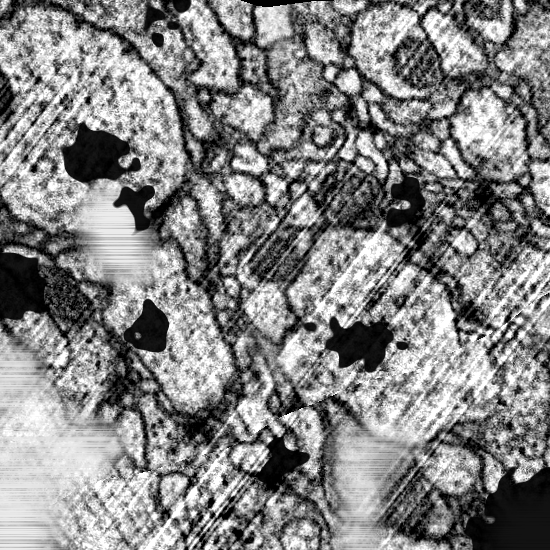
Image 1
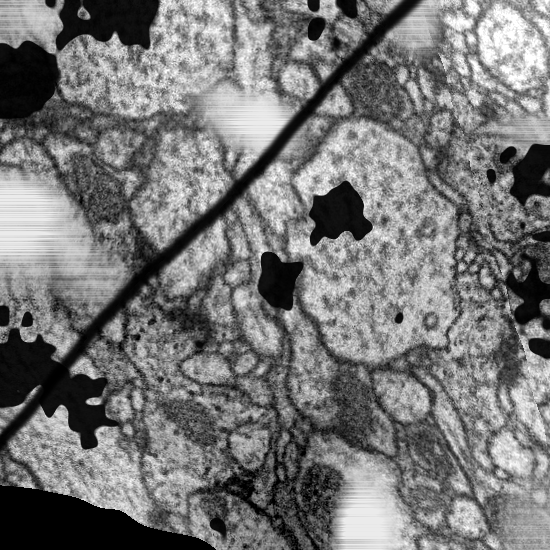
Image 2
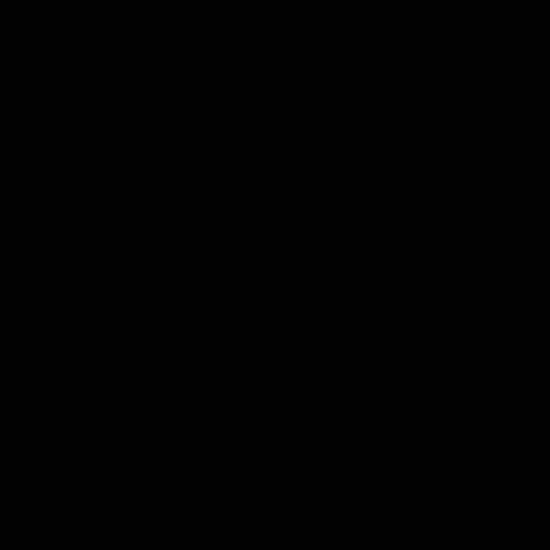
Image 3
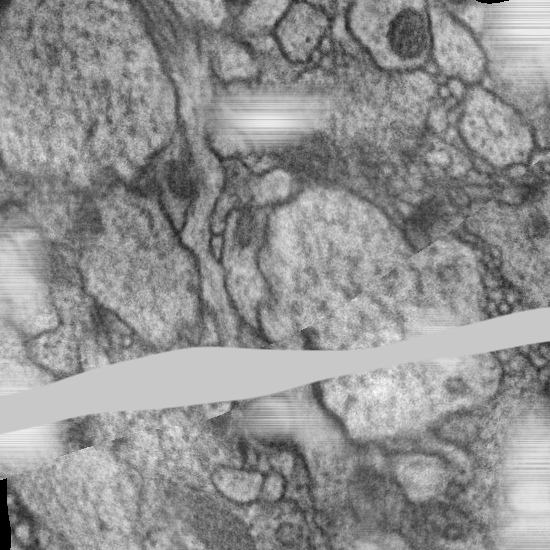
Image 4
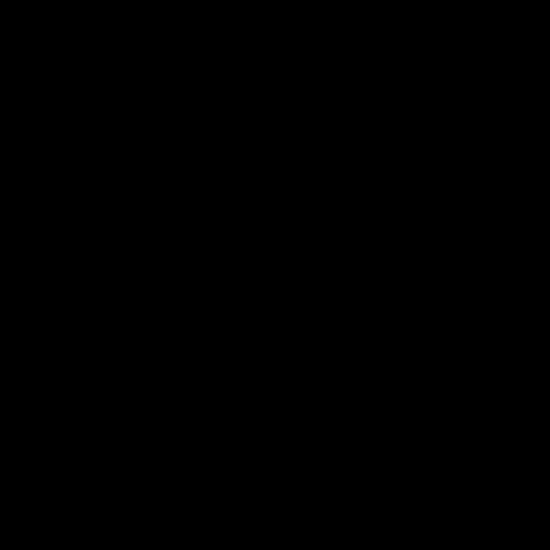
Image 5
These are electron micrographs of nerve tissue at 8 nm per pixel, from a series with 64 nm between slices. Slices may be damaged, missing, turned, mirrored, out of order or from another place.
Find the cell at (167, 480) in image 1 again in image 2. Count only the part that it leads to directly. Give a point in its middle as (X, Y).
(120, 399)

